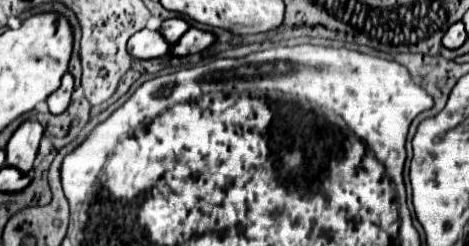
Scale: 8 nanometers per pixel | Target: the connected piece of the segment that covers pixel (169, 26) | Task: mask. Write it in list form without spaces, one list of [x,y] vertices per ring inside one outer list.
[[[170,18],[170,20],[164,20],[164,22],[162,22],[160,32],[164,34],[164,38],[168,38],[168,44],[174,46],[188,28],[190,28],[190,26],[188,26],[186,20],[182,20],[182,18]]]

